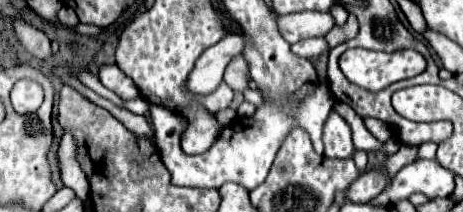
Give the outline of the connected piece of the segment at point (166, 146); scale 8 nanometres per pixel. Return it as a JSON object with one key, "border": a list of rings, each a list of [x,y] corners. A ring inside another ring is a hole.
{"border":[[[320,85],[318,91],[312,93],[312,97],[306,97],[300,109],[292,113],[292,103],[278,109],[274,103],[264,101],[260,109],[250,119],[236,117],[228,127],[224,127],[222,137],[206,151],[204,155],[184,155],[180,149],[180,135],[182,135],[182,117],[178,113],[170,113],[160,105],[150,105],[152,113],[152,127],[154,135],[158,133],[158,147],[162,163],[168,167],[174,185],[194,188],[220,189],[226,181],[236,181],[244,185],[248,191],[258,187],[268,171],[270,165],[278,153],[278,147],[282,143],[282,137],[290,131],[292,125],[304,127],[308,133],[320,133],[324,129],[324,123],[334,107],[334,97],[328,89],[328,85]],[[190,161],[190,163],[188,163]]]}

